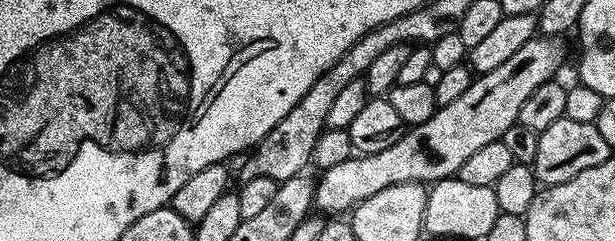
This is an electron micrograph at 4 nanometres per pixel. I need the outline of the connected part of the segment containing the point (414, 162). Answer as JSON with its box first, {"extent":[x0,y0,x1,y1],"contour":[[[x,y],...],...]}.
{"extent":[312,36,562,215],"contour":[[[535,36],[534,40],[524,43],[512,59],[496,67],[496,71],[475,76],[460,99],[438,108],[432,119],[423,125],[407,128],[392,147],[379,153],[351,155],[344,163],[336,163],[336,167],[321,170],[322,178],[317,178],[312,194],[313,208],[326,215],[342,215],[389,185],[413,181],[437,183],[453,178],[458,168],[475,151],[480,151],[480,147],[500,141],[504,131],[517,122],[524,99],[528,99],[540,83],[557,74],[554,72],[562,65],[562,49],[558,44],[557,40]]]}

